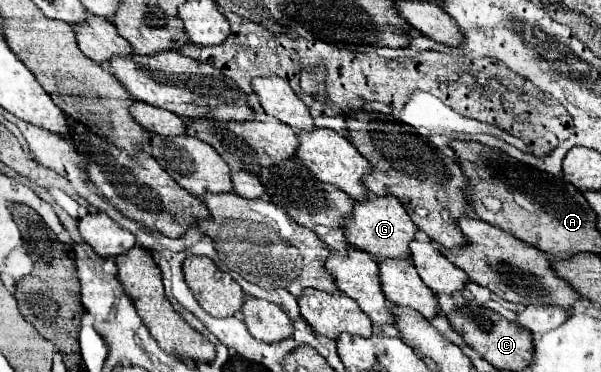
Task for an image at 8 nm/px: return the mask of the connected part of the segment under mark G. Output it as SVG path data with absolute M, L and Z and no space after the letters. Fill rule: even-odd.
M368 193L364 201L354 201L354 215L346 219L348 223L342 227L348 243L356 249L368 251L376 255L376 259L392 259L392 257L408 257L408 243L414 239L414 233L418 227L408 217L406 209L400 205L400 201L394 195L378 197L374 193Z

